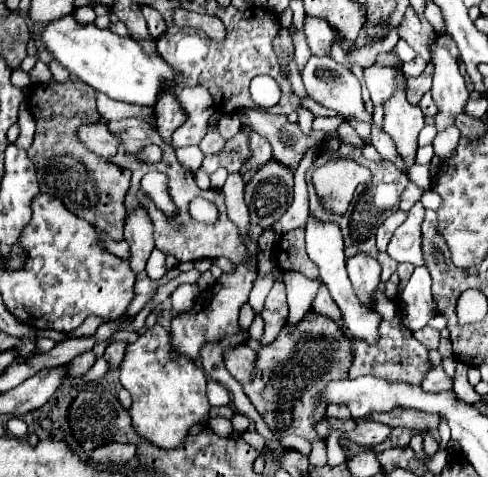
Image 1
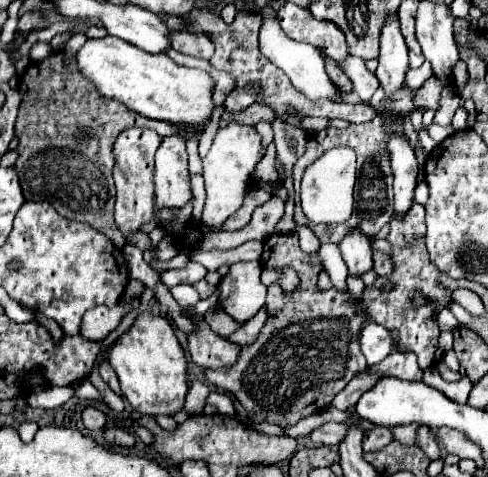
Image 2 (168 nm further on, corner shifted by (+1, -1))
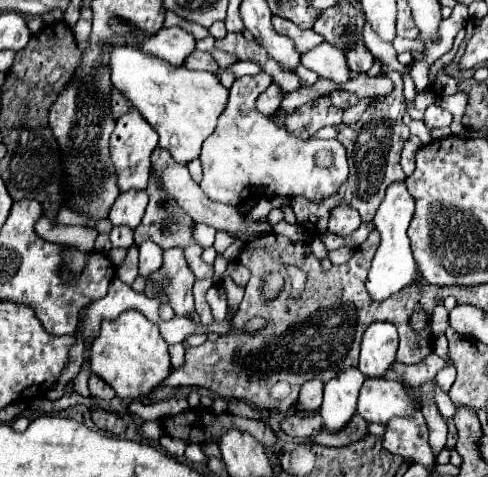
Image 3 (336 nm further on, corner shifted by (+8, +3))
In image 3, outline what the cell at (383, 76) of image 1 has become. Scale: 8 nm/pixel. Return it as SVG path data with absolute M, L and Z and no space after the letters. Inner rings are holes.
M328 42L302 54L302 64L306 68L314 70L318 76L330 78L336 84L346 84L352 78L352 72L348 68L344 52Z

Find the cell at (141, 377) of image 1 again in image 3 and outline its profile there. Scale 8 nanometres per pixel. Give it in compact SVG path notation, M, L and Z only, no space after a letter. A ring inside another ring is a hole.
M126 310L112 322L104 322L96 344L90 350L92 372L108 382L116 396L126 400L136 400L140 396L148 396L156 386L160 386L172 372L168 344L160 336L156 324L152 324L138 310Z

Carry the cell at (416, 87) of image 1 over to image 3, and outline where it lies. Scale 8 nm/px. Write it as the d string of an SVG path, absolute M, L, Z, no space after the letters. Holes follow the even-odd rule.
M360 98L360 102L358 102L356 106L346 108L346 110L344 110L344 124L348 124L348 126L356 124L356 122L360 120L360 116L364 114L364 110L370 106L372 100L376 100L376 98Z

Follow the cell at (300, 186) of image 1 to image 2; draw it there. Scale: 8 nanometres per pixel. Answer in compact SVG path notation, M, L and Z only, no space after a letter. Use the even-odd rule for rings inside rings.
M303 226L301 230L299 228L295 228L295 232L301 236L301 250L303 252L317 252L319 250L319 246L321 246L321 242L317 240L317 236L307 228L307 226Z

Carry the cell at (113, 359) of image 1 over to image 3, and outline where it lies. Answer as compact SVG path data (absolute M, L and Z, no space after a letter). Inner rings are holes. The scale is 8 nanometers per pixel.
M92 374L92 376L90 376L88 386L90 386L90 394L92 394L92 396L104 398L104 400L110 400L110 398L114 398L114 396L116 396L116 394L114 394L114 390L112 390L112 388L102 380L102 378L98 378L96 374Z

